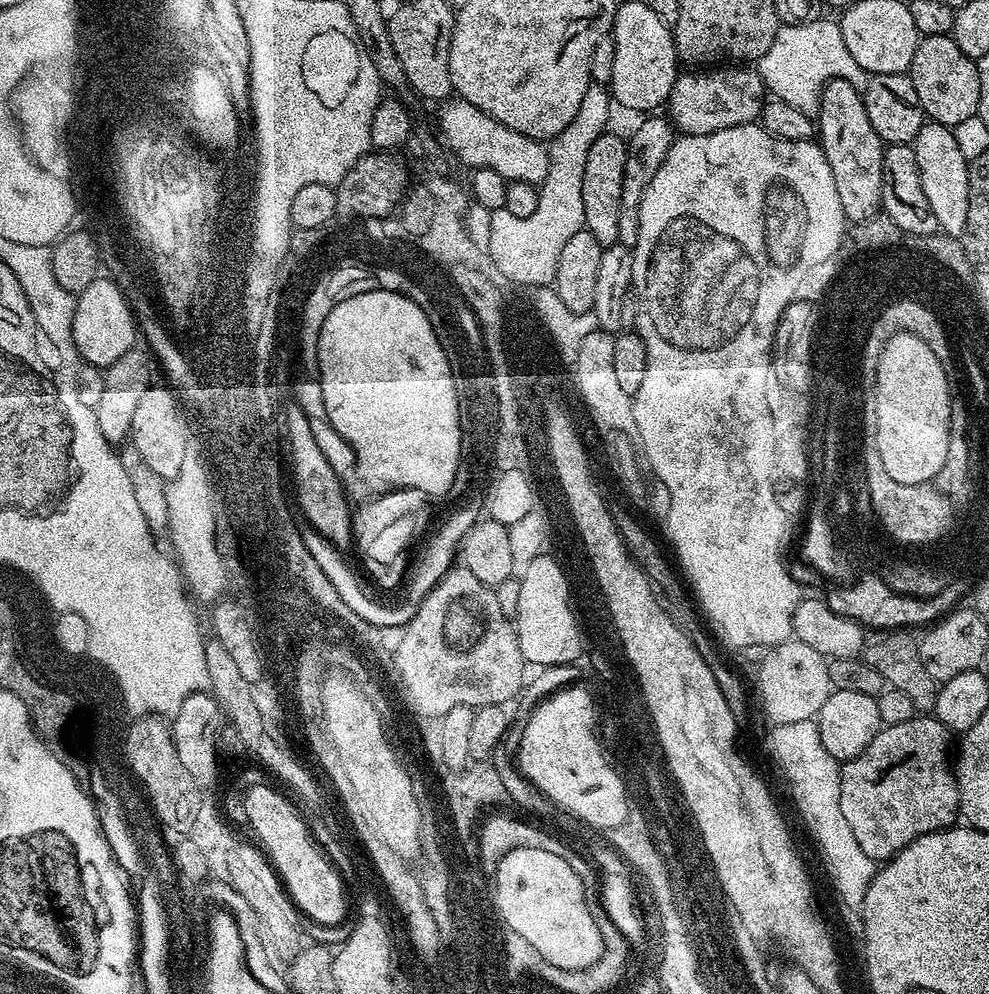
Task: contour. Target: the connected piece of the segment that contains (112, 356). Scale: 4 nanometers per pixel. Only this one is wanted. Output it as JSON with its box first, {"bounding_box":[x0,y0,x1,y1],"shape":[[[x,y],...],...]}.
{"bounding_box":[74,278,138,370],"shape":[[[98,278],[79,292],[74,310],[74,346],[77,357],[101,370],[109,368],[138,340],[138,324],[119,285],[111,278]]]}

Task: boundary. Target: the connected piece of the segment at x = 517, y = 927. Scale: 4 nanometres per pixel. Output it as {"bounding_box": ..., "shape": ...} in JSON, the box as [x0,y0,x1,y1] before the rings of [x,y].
{"bounding_box":[495,846,603,971],"shape":[[[517,846],[502,857],[495,875],[504,887],[504,893],[498,896],[499,903],[505,904],[498,912],[499,919],[509,932],[522,934],[545,965],[564,971],[582,971],[598,962],[603,954],[603,935],[587,910],[580,876],[566,861],[545,858],[539,848]]]}

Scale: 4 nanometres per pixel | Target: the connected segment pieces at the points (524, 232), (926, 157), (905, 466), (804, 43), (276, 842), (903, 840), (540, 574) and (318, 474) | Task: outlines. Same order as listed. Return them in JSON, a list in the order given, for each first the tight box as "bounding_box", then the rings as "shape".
[{"bounding_box":[487,84,614,285],"shape":[[[589,84],[586,95],[578,105],[578,114],[574,114],[574,122],[547,141],[548,173],[538,186],[539,208],[536,209],[536,215],[529,220],[513,219],[507,214],[487,217],[491,267],[497,273],[508,275],[513,285],[553,283],[555,265],[562,255],[562,246],[566,246],[567,240],[584,227],[582,174],[586,166],[586,154],[590,154],[590,146],[594,146],[597,138],[609,131],[608,119],[612,116],[612,108],[614,101],[609,89],[603,84]]]},{"bounding_box":[914,122,970,238],"shape":[[[925,122],[922,130],[918,130],[914,147],[918,158],[918,178],[922,178],[922,190],[926,194],[926,202],[930,202],[934,218],[938,218],[939,231],[957,238],[963,237],[966,230],[966,210],[970,202],[969,161],[958,147],[952,128],[946,124]]]},{"bounding_box":[874,332,954,485],"shape":[[[906,332],[893,336],[884,345],[879,358],[878,368],[874,372],[879,467],[884,467],[885,474],[889,476],[885,477],[893,485],[900,482],[924,483],[938,474],[946,459],[949,429],[954,419],[954,403],[948,393],[949,373],[941,366],[939,359],[922,338]]]},{"bounding_box":[758,18,869,117],"shape":[[[821,18],[809,24],[785,24],[777,30],[777,36],[766,54],[758,61],[758,71],[765,89],[775,99],[802,110],[802,114],[819,117],[820,99],[824,87],[832,80],[848,80],[850,86],[863,90],[868,85],[869,73],[854,62],[846,42],[842,42],[842,30],[835,19]]]},{"bounding_box":[245,783,348,926],"shape":[[[267,783],[253,784],[245,794],[248,824],[256,831],[256,836],[260,839],[259,847],[271,861],[291,903],[297,909],[301,908],[309,916],[309,921],[336,926],[348,912],[348,904],[344,901],[346,884],[335,865],[325,855],[323,847],[317,841],[316,844],[312,841],[295,806],[278,789],[270,787]]]},{"bounding_box":[840,714,960,862],"shape":[[[916,714],[911,720],[900,722],[898,725],[881,727],[880,733],[854,758],[843,761],[840,766],[840,805],[842,806],[842,815],[846,818],[850,830],[854,833],[854,838],[858,838],[858,846],[862,846],[862,854],[866,854],[871,860],[877,862],[887,862],[892,857],[897,856],[904,847],[910,842],[914,842],[920,836],[925,836],[931,832],[943,832],[945,828],[951,828],[957,823],[960,816],[960,795],[956,785],[956,773],[954,771],[953,761],[950,759],[950,748],[948,752],[948,739],[950,733],[944,727],[944,723],[936,719],[932,714]]]},{"bounding_box":[514,555,582,666],"shape":[[[540,555],[534,558],[534,562],[523,565],[522,575],[519,577],[521,589],[518,597],[518,610],[514,619],[518,646],[522,650],[525,661],[529,665],[547,666],[549,664],[576,664],[579,651],[582,650],[579,638],[581,630],[577,622],[574,622],[573,601],[568,601],[568,584],[570,577],[564,570],[560,569],[554,558],[550,555]]]},{"bounding_box":[287,407,354,550],"shape":[[[302,407],[293,409],[287,421],[291,433],[292,447],[295,448],[294,457],[290,463],[290,472],[294,474],[296,482],[296,504],[305,522],[321,537],[327,539],[333,548],[347,550],[354,544],[353,509],[348,509],[348,496],[336,477],[336,468],[328,460],[322,450],[312,427],[313,421],[303,412]]]}]

